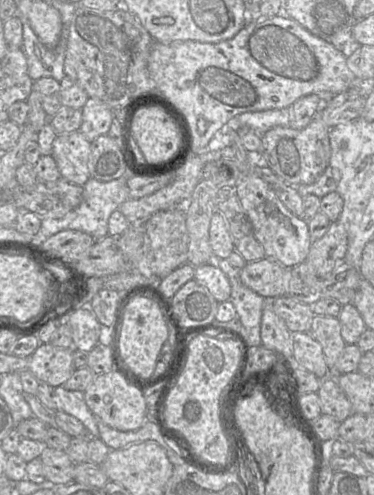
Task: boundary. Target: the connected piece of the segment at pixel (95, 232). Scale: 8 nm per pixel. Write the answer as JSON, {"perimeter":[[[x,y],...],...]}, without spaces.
{"perimeter":[[[129,173],[109,182],[101,182],[94,178],[89,178],[83,185],[82,201],[78,207],[61,219],[41,218],[38,238],[48,238],[63,230],[77,230],[89,234],[95,240],[103,239],[108,235],[110,215],[129,199],[128,178]]]}

